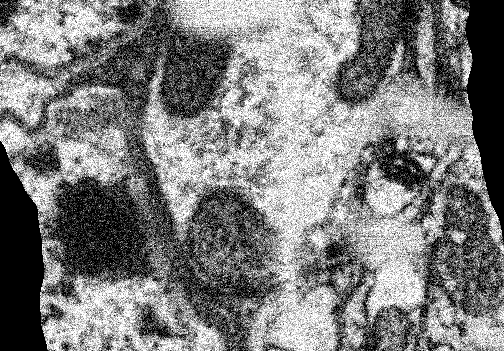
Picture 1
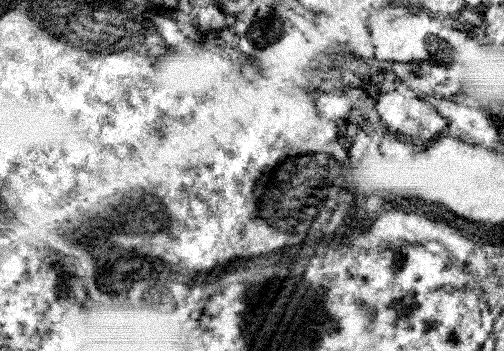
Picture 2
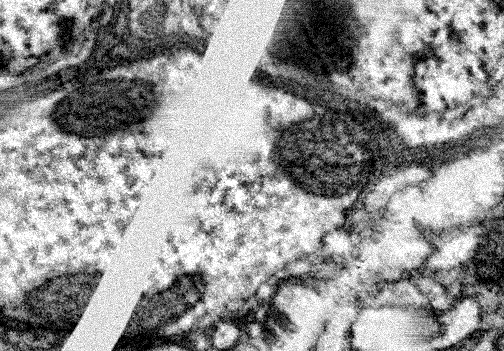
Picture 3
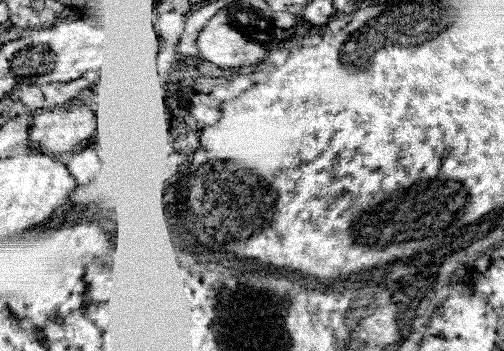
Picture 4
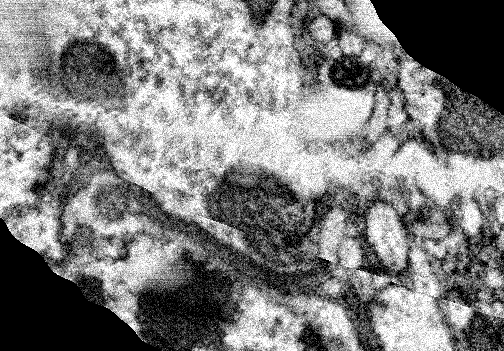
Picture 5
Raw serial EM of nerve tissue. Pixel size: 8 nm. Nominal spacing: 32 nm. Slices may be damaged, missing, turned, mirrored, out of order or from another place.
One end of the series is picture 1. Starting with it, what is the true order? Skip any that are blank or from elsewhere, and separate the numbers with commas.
1, 4, 3, 2, 5

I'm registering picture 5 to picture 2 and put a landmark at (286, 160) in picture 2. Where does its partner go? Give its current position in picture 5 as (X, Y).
(270, 182)

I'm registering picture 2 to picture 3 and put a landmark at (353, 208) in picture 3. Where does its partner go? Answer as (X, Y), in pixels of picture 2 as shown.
(350, 143)

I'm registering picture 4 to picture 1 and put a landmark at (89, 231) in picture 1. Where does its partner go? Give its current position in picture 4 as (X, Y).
(251, 342)

